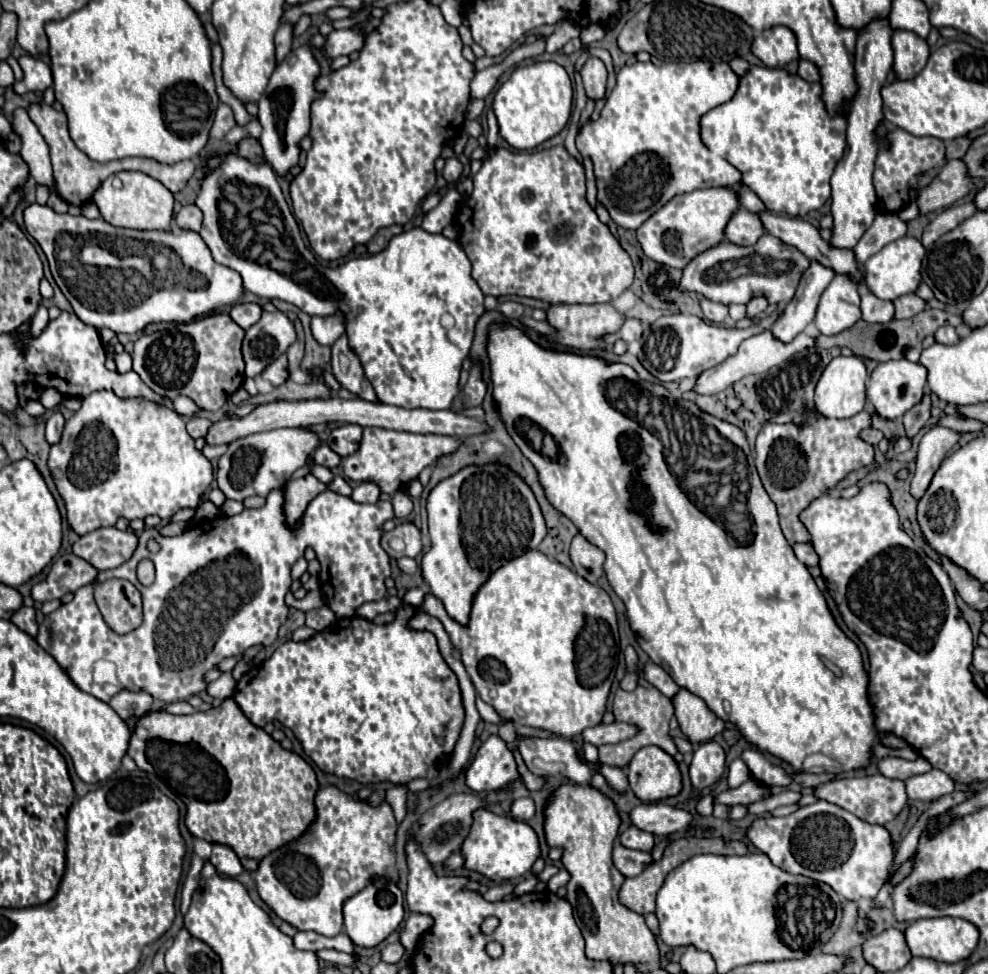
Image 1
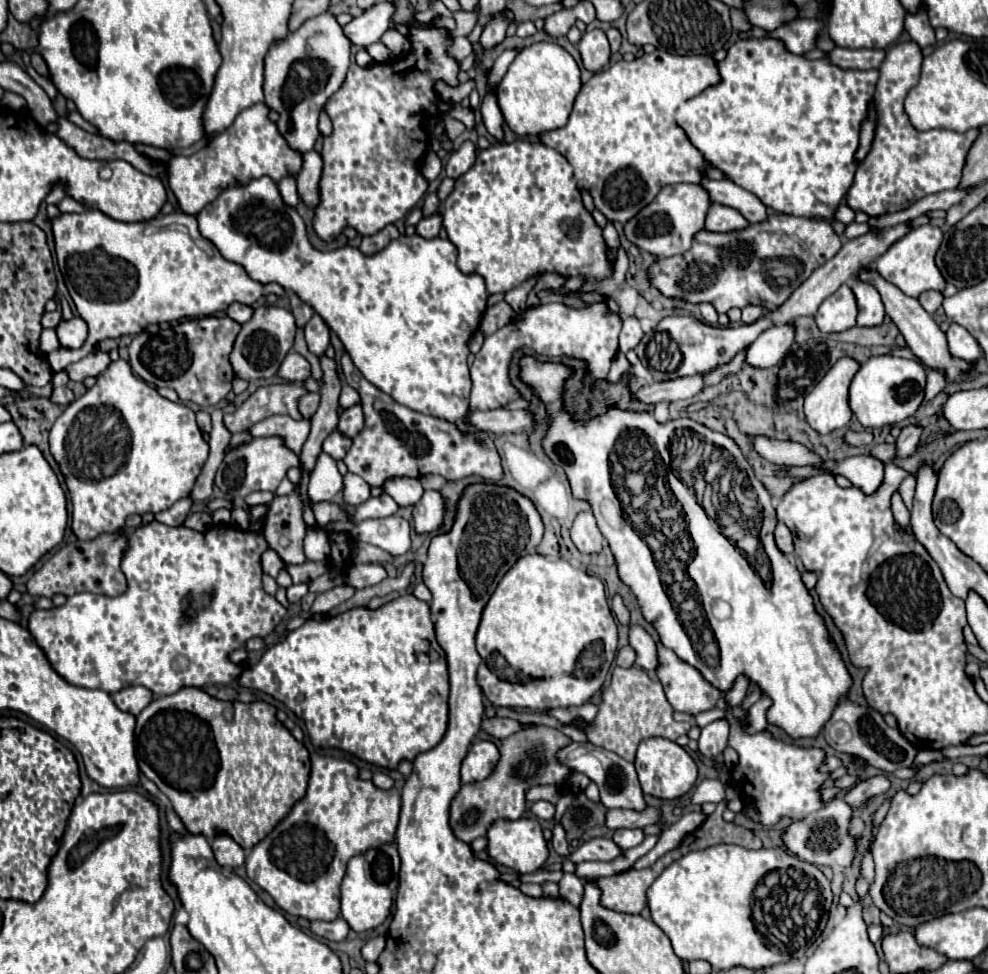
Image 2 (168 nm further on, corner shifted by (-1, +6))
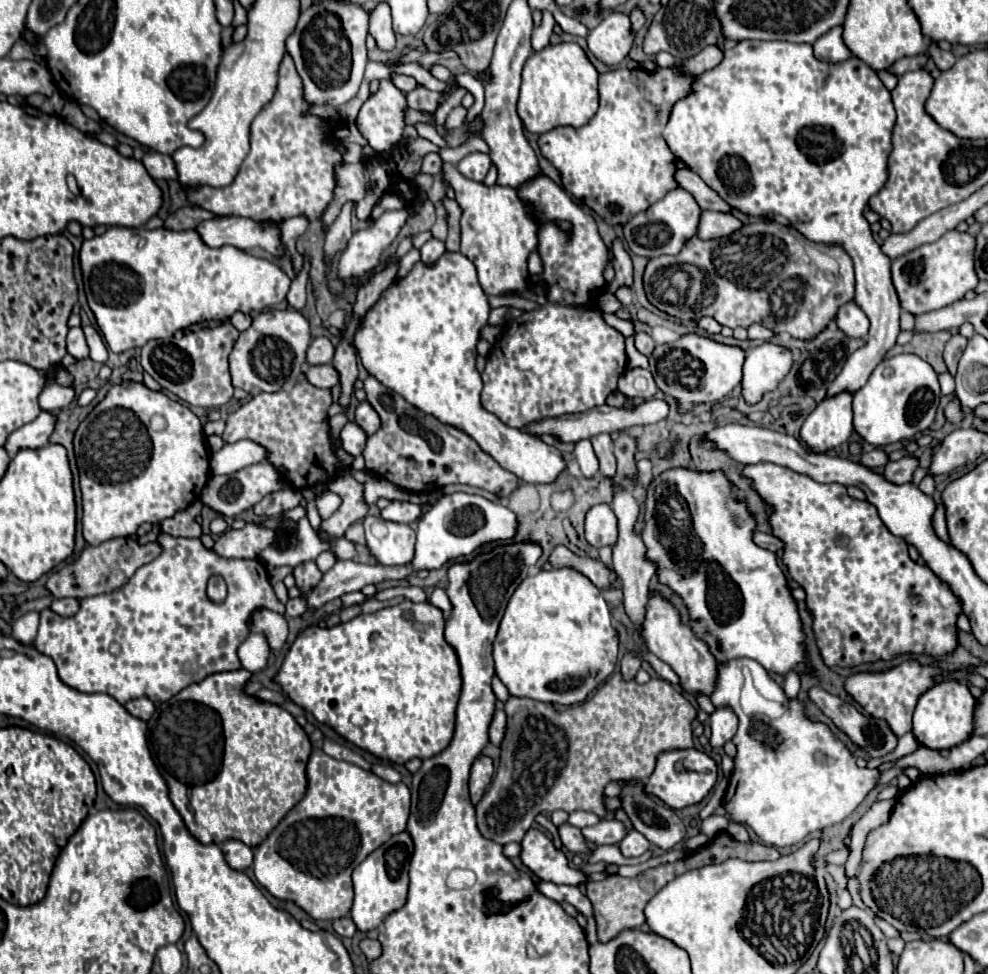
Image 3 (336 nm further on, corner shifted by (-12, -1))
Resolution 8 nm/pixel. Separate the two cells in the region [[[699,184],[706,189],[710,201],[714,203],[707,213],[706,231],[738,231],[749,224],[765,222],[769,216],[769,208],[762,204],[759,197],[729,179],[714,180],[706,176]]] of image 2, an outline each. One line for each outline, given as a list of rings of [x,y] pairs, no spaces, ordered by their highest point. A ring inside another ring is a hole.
[[[706,176],[699,184],[706,189],[706,193],[709,193],[710,201],[737,209],[750,224],[765,222],[769,216],[769,208],[762,204],[759,197],[729,179],[714,180],[708,179]]]
[[[713,204],[709,208],[705,221],[705,230],[716,233],[738,231],[749,226],[749,221],[737,211],[727,205]]]

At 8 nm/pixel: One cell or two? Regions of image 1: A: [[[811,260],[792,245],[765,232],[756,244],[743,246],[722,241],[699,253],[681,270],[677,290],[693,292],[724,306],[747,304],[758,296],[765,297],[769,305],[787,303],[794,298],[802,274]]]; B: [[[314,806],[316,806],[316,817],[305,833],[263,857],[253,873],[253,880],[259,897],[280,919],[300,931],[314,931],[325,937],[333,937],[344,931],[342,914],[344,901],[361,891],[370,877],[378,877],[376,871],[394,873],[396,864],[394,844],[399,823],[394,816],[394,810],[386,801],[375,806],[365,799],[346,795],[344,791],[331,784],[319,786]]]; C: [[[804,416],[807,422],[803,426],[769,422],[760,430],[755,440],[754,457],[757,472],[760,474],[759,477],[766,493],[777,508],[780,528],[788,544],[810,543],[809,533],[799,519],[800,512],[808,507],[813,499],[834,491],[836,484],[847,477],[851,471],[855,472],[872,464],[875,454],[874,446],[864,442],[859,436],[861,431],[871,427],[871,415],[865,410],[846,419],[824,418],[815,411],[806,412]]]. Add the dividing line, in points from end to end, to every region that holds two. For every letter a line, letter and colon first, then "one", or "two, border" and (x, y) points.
A: one
B: one
C: one

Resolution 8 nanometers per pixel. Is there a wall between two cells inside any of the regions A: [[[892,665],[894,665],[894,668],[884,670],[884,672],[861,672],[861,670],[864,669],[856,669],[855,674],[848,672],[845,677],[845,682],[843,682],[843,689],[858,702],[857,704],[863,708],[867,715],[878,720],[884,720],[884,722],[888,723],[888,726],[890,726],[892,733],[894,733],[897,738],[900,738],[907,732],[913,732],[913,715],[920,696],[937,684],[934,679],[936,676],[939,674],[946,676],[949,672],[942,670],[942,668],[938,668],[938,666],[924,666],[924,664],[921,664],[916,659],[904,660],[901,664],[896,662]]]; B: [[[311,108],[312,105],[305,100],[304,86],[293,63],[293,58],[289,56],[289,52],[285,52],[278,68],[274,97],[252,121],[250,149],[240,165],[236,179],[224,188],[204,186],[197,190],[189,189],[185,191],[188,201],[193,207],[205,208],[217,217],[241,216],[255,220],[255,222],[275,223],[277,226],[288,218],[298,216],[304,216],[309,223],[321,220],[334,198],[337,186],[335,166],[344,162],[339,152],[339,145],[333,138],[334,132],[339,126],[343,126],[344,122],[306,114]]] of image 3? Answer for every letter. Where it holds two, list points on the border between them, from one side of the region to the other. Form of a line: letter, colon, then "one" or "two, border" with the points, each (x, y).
A: one
B: one

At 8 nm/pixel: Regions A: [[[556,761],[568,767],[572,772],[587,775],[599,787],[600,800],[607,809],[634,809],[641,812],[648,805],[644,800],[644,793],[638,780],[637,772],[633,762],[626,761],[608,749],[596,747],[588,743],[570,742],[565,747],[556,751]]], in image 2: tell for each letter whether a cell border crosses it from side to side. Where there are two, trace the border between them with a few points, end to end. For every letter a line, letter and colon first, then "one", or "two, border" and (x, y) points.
A: one

